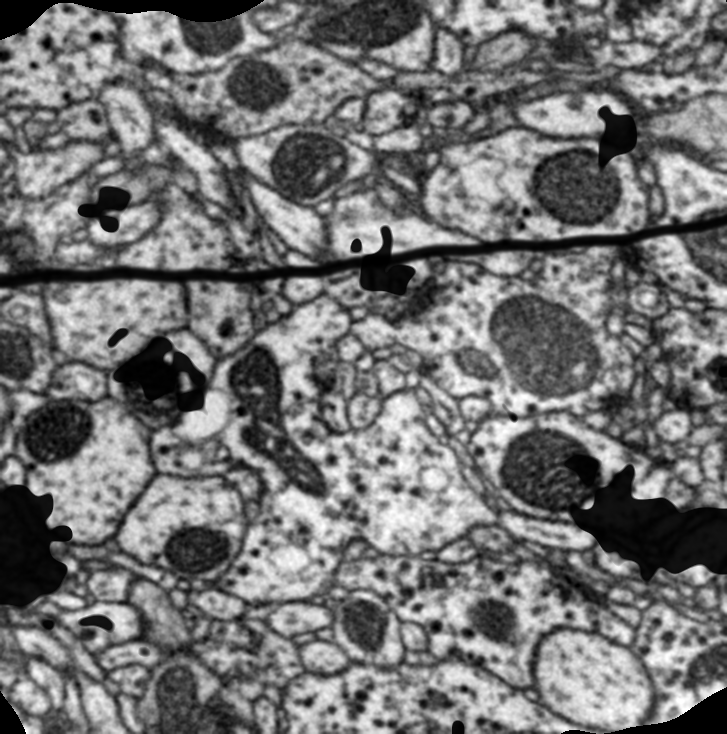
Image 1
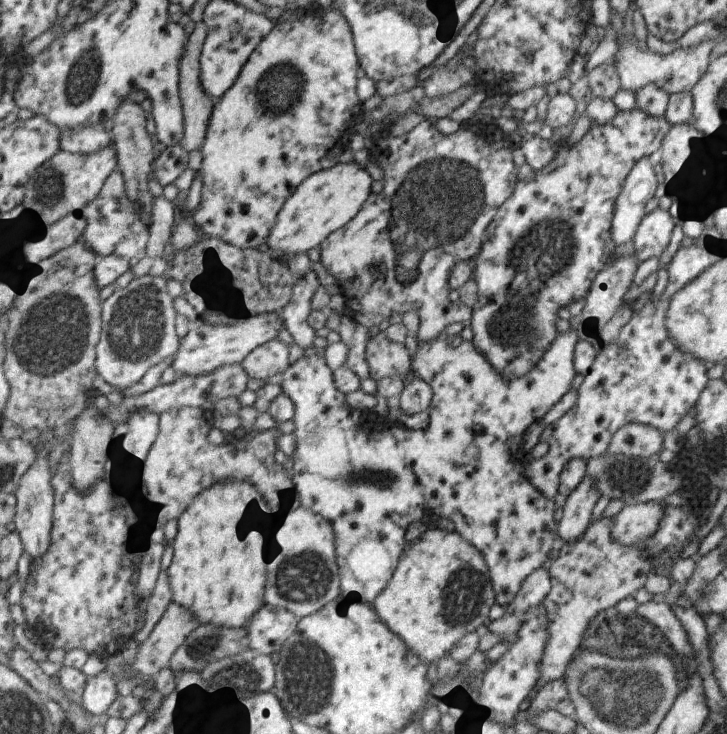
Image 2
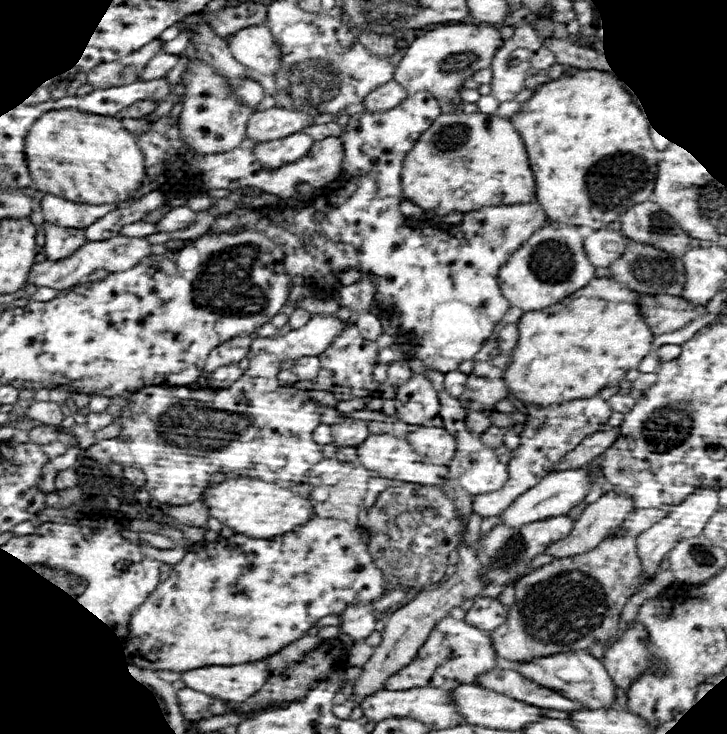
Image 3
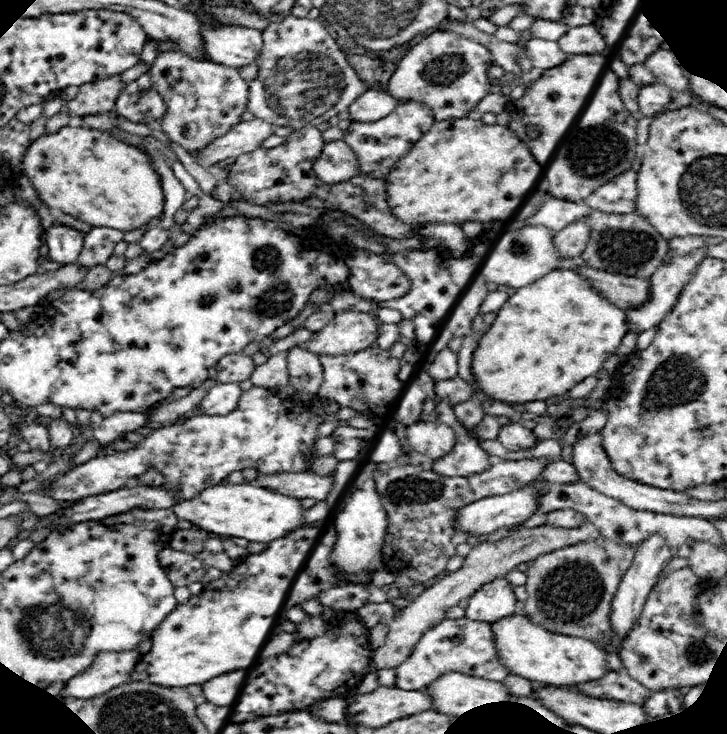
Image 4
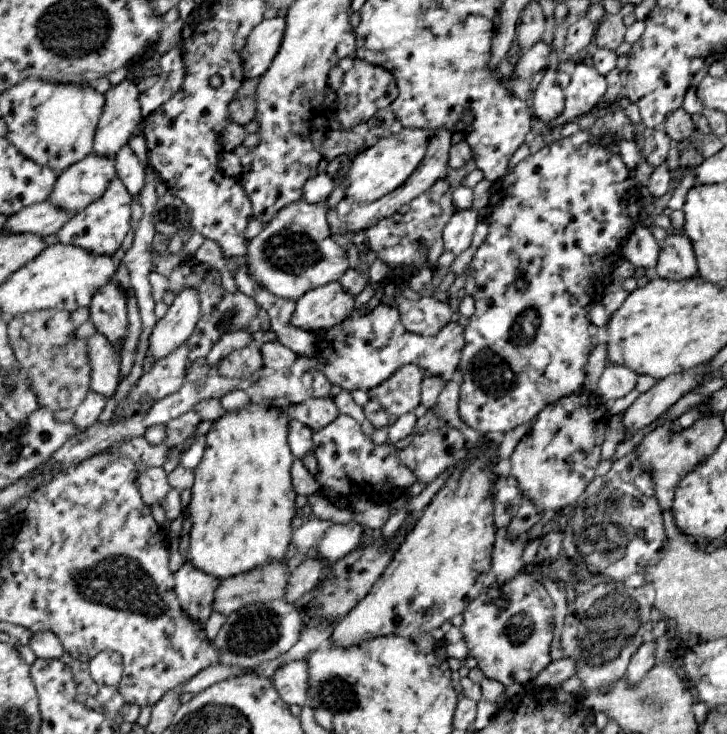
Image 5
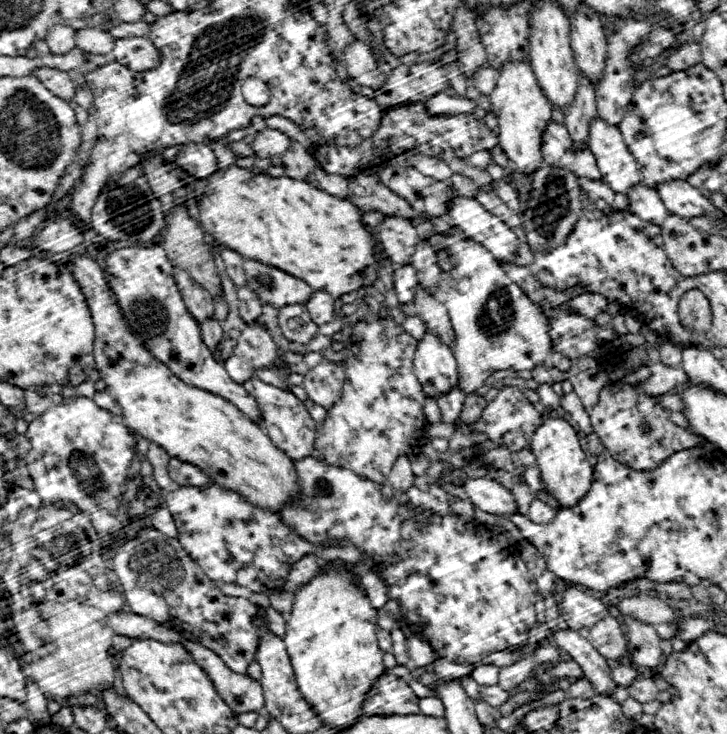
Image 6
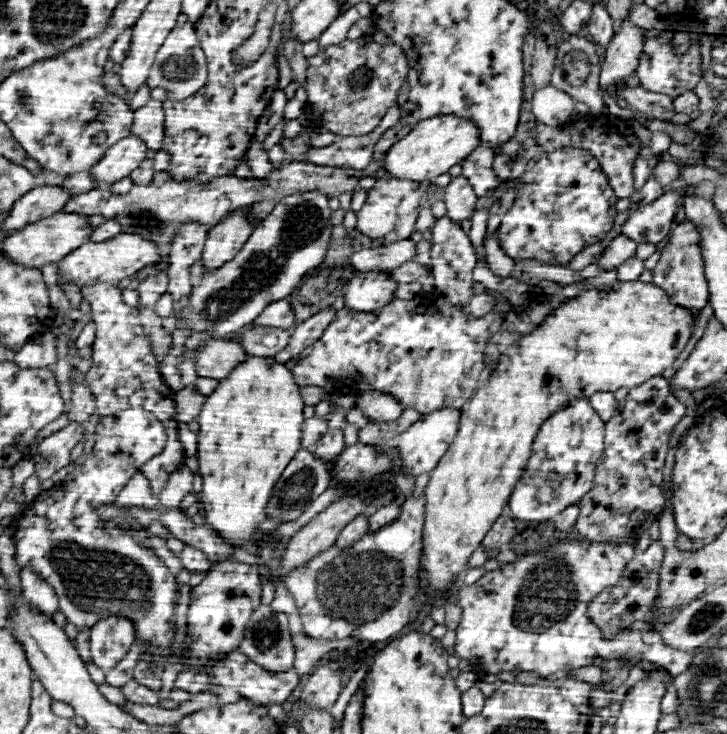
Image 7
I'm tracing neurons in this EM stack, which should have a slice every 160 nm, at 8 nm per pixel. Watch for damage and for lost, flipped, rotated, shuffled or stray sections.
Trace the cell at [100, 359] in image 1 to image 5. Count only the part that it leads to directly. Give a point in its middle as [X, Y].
[242, 511]

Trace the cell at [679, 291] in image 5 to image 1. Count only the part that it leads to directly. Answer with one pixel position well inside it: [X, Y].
[583, 679]

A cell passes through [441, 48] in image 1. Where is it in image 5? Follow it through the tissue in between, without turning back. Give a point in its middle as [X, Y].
[55, 125]

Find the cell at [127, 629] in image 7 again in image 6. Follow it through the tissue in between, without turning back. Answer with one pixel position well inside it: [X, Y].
[138, 55]

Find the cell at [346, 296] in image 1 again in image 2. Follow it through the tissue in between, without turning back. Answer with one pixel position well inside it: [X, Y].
[296, 315]

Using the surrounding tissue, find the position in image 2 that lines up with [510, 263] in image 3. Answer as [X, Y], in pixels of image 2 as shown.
[333, 544]

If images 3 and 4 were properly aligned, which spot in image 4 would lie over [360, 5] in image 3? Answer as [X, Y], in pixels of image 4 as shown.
[352, 8]

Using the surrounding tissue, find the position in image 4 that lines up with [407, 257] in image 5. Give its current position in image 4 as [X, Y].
[267, 424]

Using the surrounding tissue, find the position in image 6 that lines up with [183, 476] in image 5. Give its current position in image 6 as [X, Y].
[298, 167]

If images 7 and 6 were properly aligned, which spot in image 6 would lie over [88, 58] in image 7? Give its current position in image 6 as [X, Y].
[726, 168]

